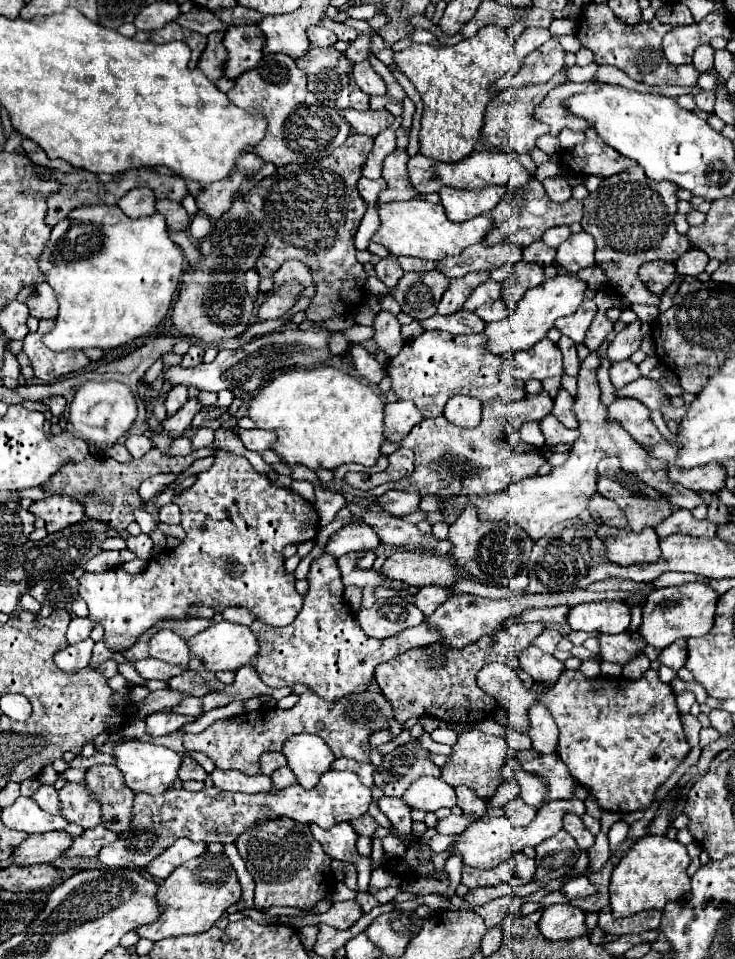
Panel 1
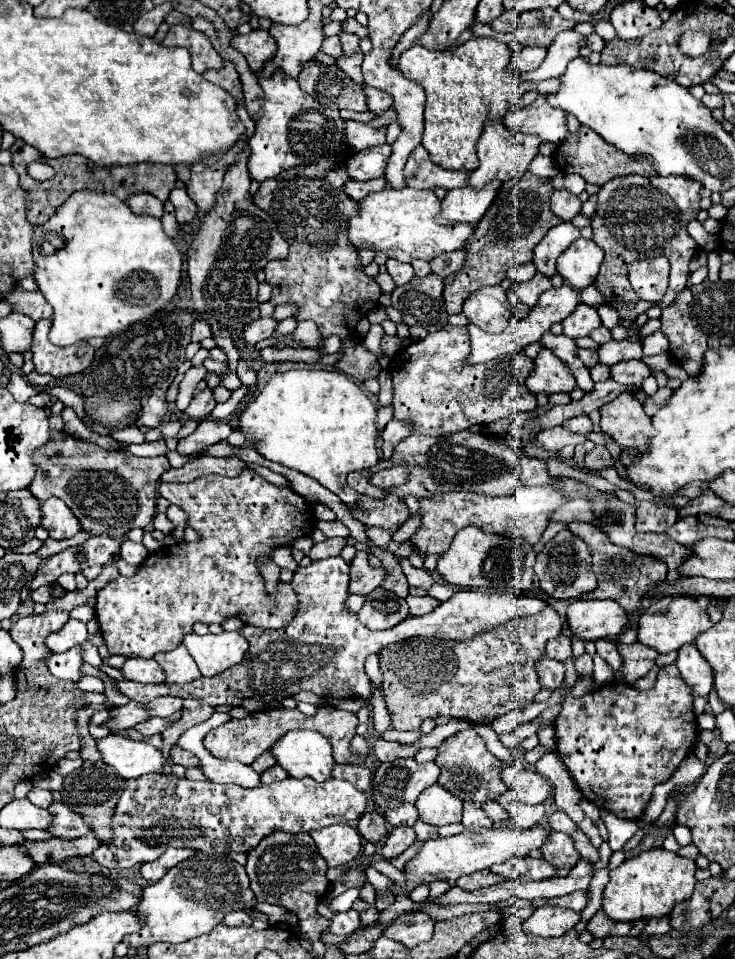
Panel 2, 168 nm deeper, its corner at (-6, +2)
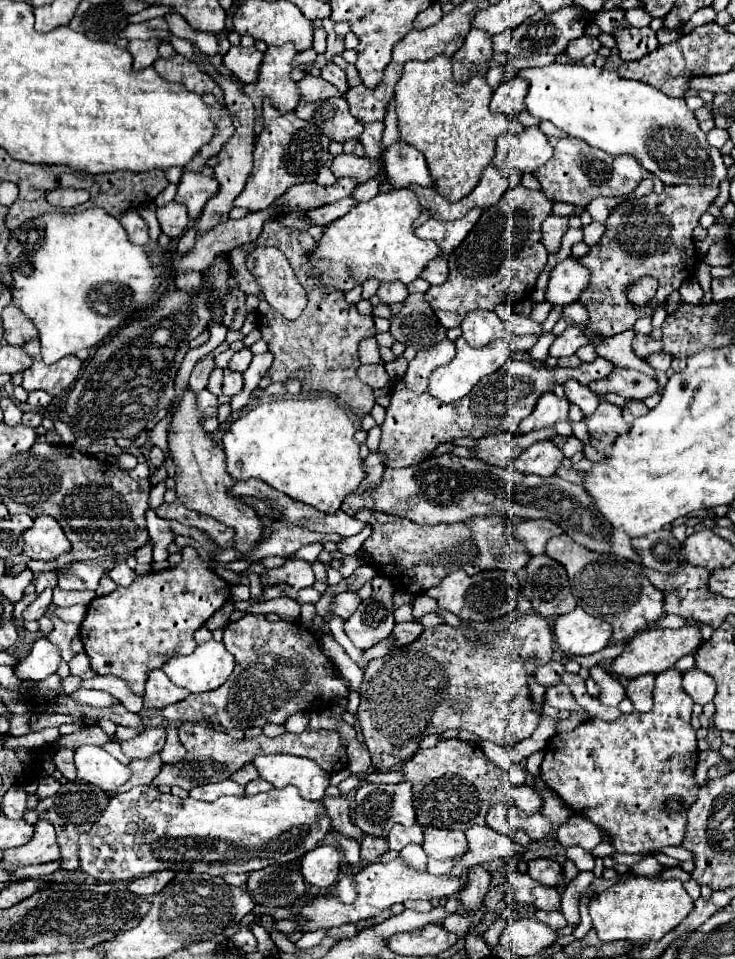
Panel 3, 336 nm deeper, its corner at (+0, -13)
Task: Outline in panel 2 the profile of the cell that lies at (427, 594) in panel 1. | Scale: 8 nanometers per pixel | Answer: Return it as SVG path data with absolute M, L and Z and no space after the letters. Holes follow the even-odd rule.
M409 594L405 600L407 600L407 604L409 604L411 616L429 614L429 612L433 612L433 608L439 606L439 600L437 600L437 598L431 598L431 596L411 596L411 594Z

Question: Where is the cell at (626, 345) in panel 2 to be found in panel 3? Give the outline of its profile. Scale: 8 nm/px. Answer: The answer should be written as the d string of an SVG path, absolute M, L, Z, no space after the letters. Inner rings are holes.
M443 339L437 347L431 347L427 351L417 351L417 357L409 361L409 369L403 375L401 381L395 383L391 405L387 409L387 419L381 425L381 455L385 455L383 463L385 467L409 467L425 459L435 451L435 447L447 443L449 439L457 437L473 437L481 439L485 435L503 433L503 431L517 431L517 425L521 419L529 417L535 409L537 399L555 389L557 385L563 385L569 379L577 379L583 385L589 385L595 379L603 379L613 371L613 363L597 357L591 363L581 363L575 369L565 367L553 367L553 369L539 369L531 363L513 361L509 359L503 367L499 367L489 377L483 377L473 391L463 397L461 401L455 401L451 405L445 405L429 395L427 383L429 375L437 365L445 365L455 357L455 345L449 339Z

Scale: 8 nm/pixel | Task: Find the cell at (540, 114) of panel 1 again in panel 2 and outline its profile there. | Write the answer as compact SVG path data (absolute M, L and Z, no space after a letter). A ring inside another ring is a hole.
M539 94L531 106L509 110L505 124L525 134L537 134L545 142L561 144L567 136L567 114L547 104L547 94Z

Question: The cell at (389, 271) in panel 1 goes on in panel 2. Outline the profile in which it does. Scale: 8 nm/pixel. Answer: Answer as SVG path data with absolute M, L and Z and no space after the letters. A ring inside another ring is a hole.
M393 258L387 260L387 272L391 274L395 286L403 286L415 276L411 264L405 264L405 262L399 262L399 260L393 260Z

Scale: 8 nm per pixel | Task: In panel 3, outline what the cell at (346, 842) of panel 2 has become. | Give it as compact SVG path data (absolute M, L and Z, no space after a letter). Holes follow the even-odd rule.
M331 845L315 847L313 851L305 853L301 861L303 879L307 879L309 885L315 885L319 889L327 889L337 881L339 875L339 859L341 853Z

